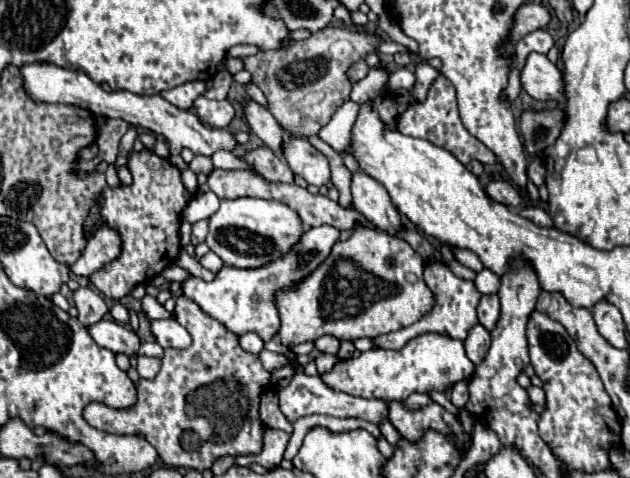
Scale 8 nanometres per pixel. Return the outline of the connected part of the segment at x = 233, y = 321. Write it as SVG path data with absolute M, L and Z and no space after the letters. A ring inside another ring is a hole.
M328 224L308 228L304 236L300 236L300 244L288 252L288 256L280 256L280 260L272 260L272 264L264 264L264 268L232 268L224 264L212 282L204 282L202 278L192 276L192 286L182 284L182 294L196 302L208 316L224 324L232 334L244 336L244 332L256 332L264 342L268 342L280 330L280 318L276 308L276 292L284 288L294 288L302 280L306 280L330 254L334 242L340 238L340 230Z

